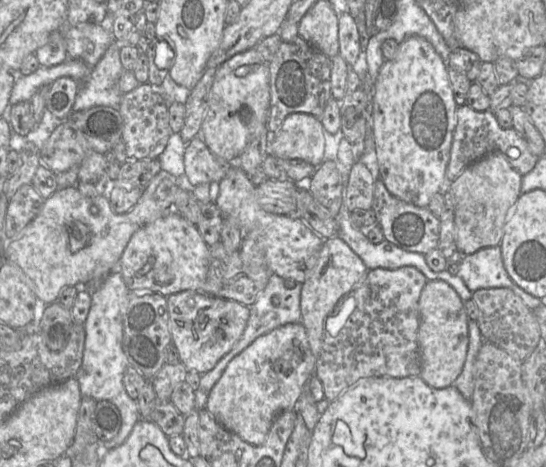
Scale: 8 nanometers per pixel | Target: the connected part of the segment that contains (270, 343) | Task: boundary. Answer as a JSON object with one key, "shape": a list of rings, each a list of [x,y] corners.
{"shape":[[[290,323],[259,336],[241,353],[235,356],[210,391],[206,410],[224,428],[238,435],[254,446],[264,443],[276,416],[287,410],[295,410],[303,388],[315,372],[316,359],[313,356],[302,323]]]}

